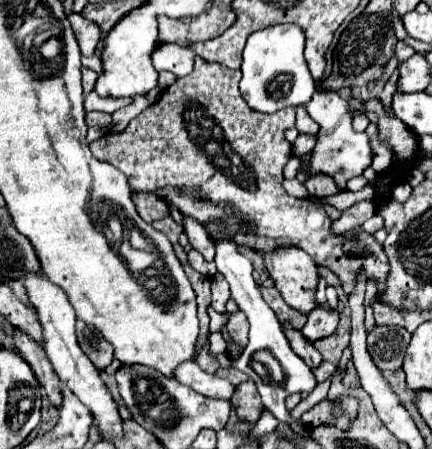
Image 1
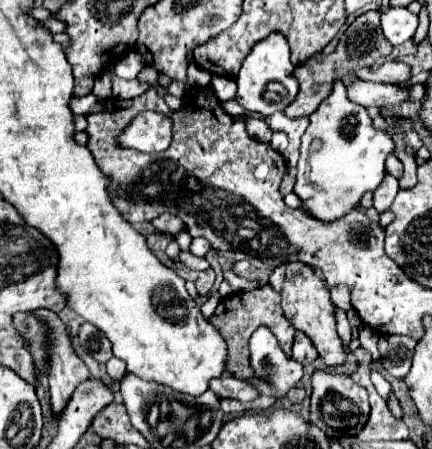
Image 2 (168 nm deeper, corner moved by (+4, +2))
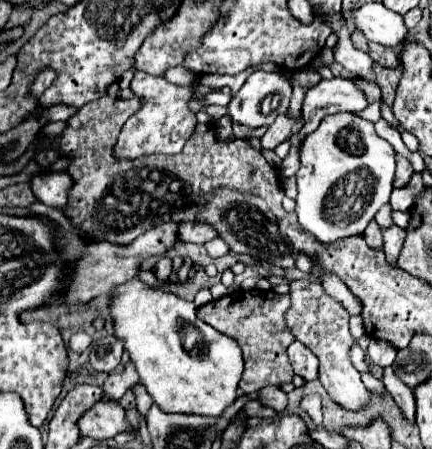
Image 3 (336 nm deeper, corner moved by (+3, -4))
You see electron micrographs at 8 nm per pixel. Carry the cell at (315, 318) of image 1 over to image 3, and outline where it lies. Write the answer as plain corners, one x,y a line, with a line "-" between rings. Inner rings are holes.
295,341
291,347
289,347
289,361
293,365
293,371
297,375
301,375
305,381
313,381
317,379
317,367
319,367
319,361
317,357
307,349
303,347
303,343

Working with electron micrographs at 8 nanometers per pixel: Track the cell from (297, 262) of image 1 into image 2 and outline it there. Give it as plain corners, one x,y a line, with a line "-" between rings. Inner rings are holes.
300,261
278,265
274,269
274,273
270,275
270,287
276,293
280,293
286,319
314,341
314,345
316,345
320,357
326,361
326,365
334,367
334,365
344,363
344,349
342,349
342,341
336,333
336,319
334,319
334,305
330,301
330,291
324,285
324,281
314,273
314,269

